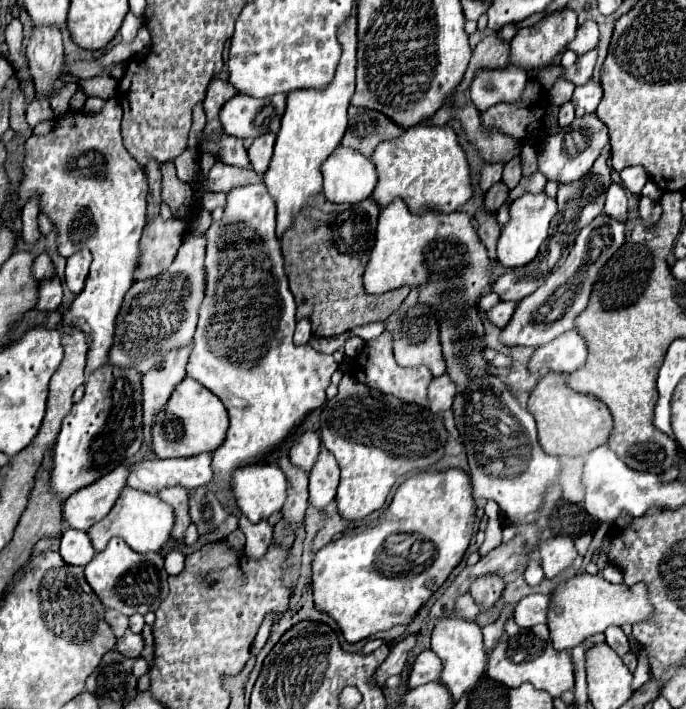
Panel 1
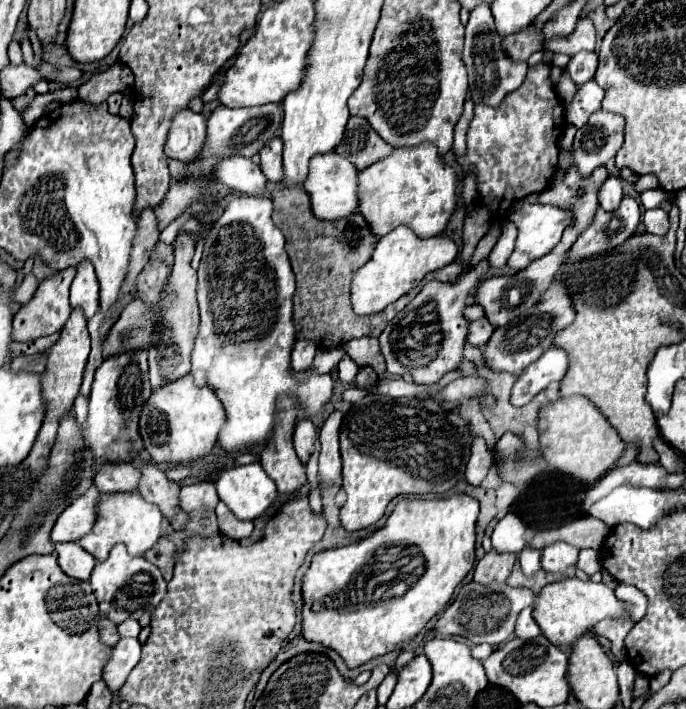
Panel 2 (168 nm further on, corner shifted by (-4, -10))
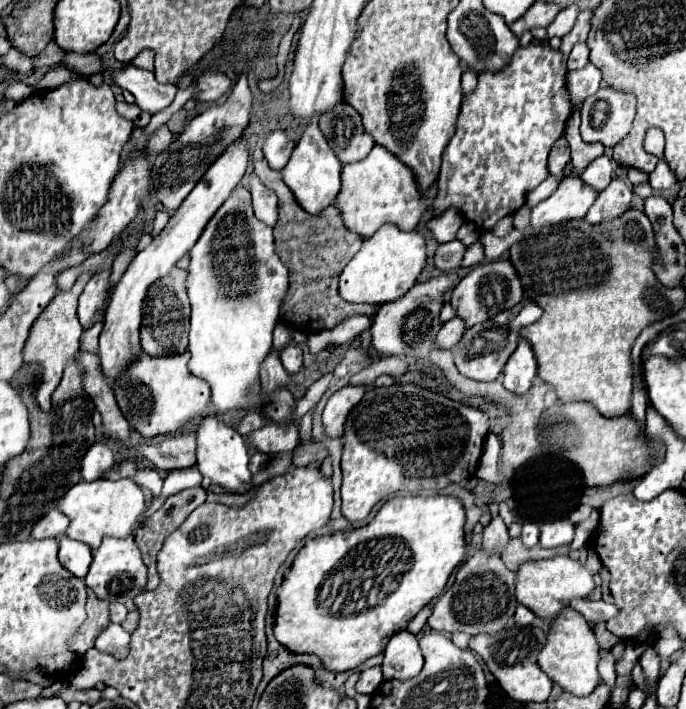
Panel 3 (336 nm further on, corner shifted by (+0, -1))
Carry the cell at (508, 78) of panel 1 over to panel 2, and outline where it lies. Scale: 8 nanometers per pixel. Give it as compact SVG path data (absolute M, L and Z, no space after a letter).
M480 4L470 12L470 20L466 24L464 34L464 48L462 48L462 62L468 70L468 82L470 82L470 94L472 100L498 106L506 94L520 88L520 84L526 78L528 64L526 62L514 62L502 48L502 38L496 32L494 18L488 4Z

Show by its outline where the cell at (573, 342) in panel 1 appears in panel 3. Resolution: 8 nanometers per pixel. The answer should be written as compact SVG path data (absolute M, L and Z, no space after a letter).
M522 339L518 343L516 351L512 353L512 359L508 359L508 363L504 367L504 387L516 395L528 393L536 375L538 375L536 353L528 345L528 341Z

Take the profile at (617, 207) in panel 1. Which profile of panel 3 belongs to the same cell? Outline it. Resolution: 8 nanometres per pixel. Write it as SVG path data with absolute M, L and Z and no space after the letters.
M602 155L602 157L594 159L584 169L584 173L580 175L580 179L586 185L590 185L592 189L596 189L598 193L604 191L610 185L610 181L612 181L612 161L610 161L610 157L608 155Z

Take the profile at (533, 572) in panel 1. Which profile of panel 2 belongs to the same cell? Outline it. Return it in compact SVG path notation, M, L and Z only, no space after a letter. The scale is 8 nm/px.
M526 544L518 556L518 562L520 562L524 574L536 574L536 570L540 570L540 552Z

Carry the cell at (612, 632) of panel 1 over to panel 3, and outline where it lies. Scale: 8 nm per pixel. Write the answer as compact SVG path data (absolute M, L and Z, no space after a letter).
M576 599L572 605L578 613L586 617L590 623L606 623L608 619L616 617L618 607L614 603L604 603L604 601L588 601L588 599Z

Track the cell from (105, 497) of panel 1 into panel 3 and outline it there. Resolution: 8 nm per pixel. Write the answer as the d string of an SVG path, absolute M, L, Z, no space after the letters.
M52 509L48 511L40 521L38 525L34 527L32 531L32 537L34 539L46 539L46 537L52 537L52 539L58 539L66 533L68 529L68 517L64 513L60 513L58 509Z

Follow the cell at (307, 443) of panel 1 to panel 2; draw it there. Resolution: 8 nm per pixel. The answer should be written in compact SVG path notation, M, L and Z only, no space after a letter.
M310 418L298 420L294 426L294 450L302 464L306 464L308 456L314 450L314 438L316 438L316 428L310 422Z

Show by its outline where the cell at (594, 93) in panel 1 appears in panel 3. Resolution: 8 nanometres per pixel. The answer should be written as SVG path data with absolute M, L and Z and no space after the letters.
M588 63L586 67L582 67L578 71L568 71L566 79L568 79L570 97L574 101L574 111L580 111L582 109L582 101L586 101L588 97L596 95L596 91L600 89L602 75L592 63Z

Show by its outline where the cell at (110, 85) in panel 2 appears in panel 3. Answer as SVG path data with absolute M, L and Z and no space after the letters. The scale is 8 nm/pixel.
M142 51L134 61L132 61L134 67L142 67L142 69L154 69L154 55L152 51Z

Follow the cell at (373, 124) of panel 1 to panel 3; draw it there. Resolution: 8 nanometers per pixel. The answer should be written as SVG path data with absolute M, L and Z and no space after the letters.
M344 101L320 117L320 129L342 163L364 159L376 145L372 135L364 129L362 117Z

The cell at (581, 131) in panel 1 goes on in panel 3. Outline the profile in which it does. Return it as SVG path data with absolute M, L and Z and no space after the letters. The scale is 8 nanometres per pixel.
M602 87L594 97L588 97L582 107L582 139L614 147L632 127L636 99L632 93Z

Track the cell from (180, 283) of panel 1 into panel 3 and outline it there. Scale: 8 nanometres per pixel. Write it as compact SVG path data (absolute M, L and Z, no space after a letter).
M96 323L92 329L84 331L84 335L80 339L80 347L86 349L86 351L96 353L98 351L98 335L100 335L100 331L102 331L102 323Z

